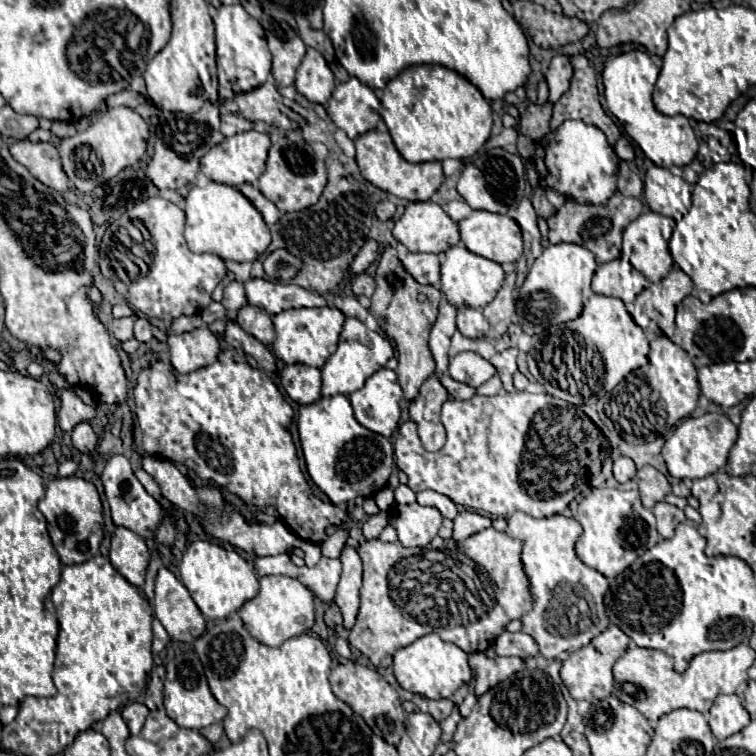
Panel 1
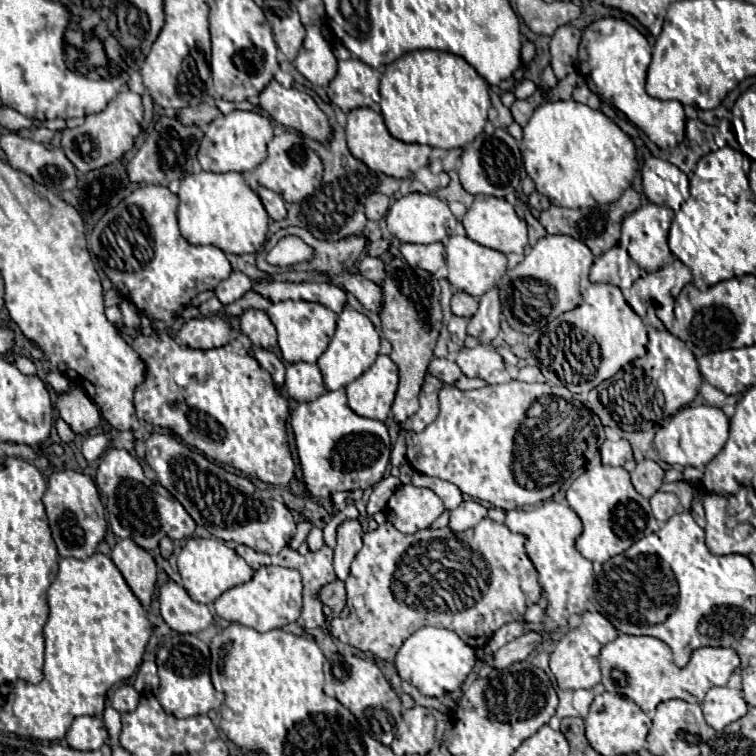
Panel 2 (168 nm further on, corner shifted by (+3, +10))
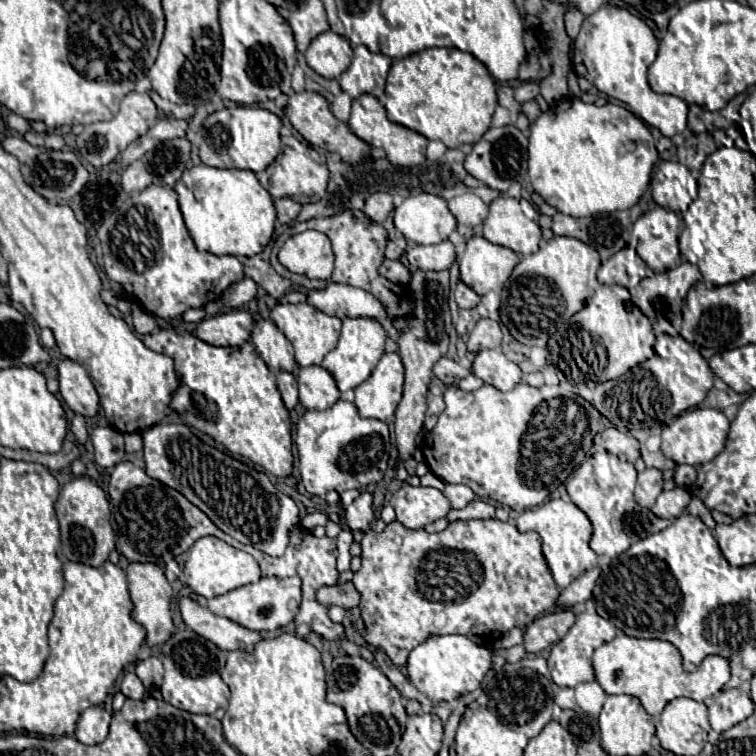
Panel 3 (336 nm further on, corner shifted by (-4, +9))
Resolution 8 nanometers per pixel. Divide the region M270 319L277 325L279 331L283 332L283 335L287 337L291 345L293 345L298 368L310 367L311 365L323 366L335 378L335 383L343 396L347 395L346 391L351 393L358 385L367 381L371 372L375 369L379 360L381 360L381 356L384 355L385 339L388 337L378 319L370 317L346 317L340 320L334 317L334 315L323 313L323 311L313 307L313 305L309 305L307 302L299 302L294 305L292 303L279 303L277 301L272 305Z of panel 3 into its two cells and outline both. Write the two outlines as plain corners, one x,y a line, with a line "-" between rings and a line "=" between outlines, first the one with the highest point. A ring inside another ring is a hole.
275,301
272,305
270,319
293,345
298,368
310,367
311,365
321,366
325,355
333,351
336,344
338,344
342,328
342,320
334,317
334,315
323,313
323,311
313,307
313,305
309,305
307,302
299,302
294,305
292,303
279,303
=
346,317
342,320
338,344
335,349
325,355
321,366
331,373
339,392
343,396
353,392
358,385
369,379
371,372
384,355
387,333
378,319
370,317

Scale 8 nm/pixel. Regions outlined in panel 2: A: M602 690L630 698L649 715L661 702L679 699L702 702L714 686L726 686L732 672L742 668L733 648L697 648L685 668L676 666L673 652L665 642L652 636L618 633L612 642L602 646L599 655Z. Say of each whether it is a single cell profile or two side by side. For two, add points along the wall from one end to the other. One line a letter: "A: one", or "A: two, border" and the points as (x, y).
A: one

